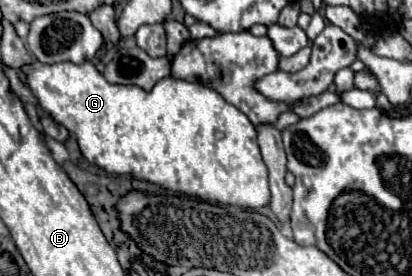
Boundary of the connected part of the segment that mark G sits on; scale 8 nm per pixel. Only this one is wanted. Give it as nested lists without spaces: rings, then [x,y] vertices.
[[[32,59],[32,63],[20,67],[20,73],[26,75],[26,85],[38,99],[40,107],[74,133],[82,155],[104,171],[132,173],[134,177],[156,183],[164,189],[196,195],[204,201],[238,205],[242,209],[258,209],[270,203],[268,169],[260,157],[256,129],[250,119],[238,107],[226,103],[218,91],[174,77],[160,79],[152,91],[144,91],[136,85],[116,85],[108,83],[92,61],[82,65],[46,65]]]

